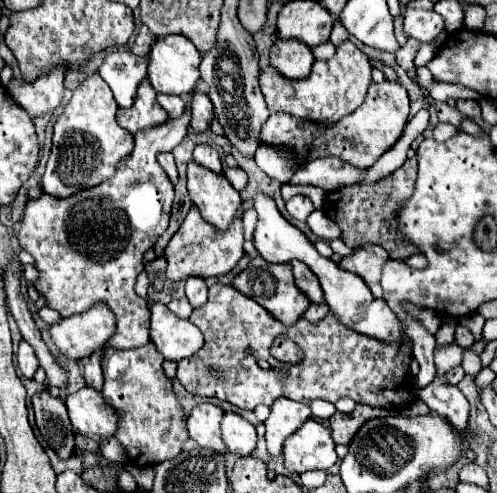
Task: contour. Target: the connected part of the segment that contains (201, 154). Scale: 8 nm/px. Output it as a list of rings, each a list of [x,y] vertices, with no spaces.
[[[197,145],[195,151],[193,151],[193,161],[203,165],[205,169],[213,171],[213,173],[223,173],[223,167],[221,167],[221,157],[219,153],[209,147],[209,145]]]

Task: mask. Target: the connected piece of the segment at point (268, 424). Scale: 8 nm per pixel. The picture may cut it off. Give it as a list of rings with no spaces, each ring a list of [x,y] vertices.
[[[279,397],[271,413],[265,421],[265,439],[267,439],[267,451],[273,459],[279,459],[283,455],[283,443],[289,435],[293,435],[307,419],[311,419],[311,411],[307,405],[291,401],[287,397]]]

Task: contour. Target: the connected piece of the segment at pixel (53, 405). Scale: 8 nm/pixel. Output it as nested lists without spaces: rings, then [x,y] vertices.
[[[47,389],[37,393],[31,401],[41,437],[61,459],[69,459],[75,453],[75,433],[65,403],[49,395]]]

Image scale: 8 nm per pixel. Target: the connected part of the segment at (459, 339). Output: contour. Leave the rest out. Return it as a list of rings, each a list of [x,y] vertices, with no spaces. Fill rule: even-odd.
[[[457,325],[457,331],[455,331],[455,343],[459,345],[459,347],[469,347],[469,345],[473,345],[473,335],[471,335],[471,331],[467,329],[467,327],[463,327],[463,325]]]

